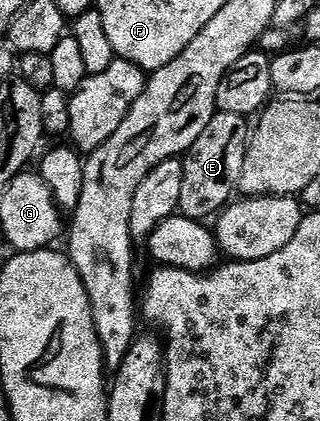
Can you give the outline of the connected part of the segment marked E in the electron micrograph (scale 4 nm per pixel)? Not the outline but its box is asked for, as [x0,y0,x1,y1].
[179,112,250,222]

